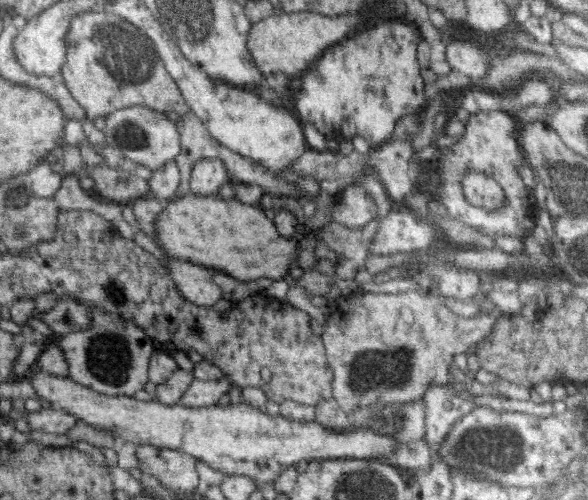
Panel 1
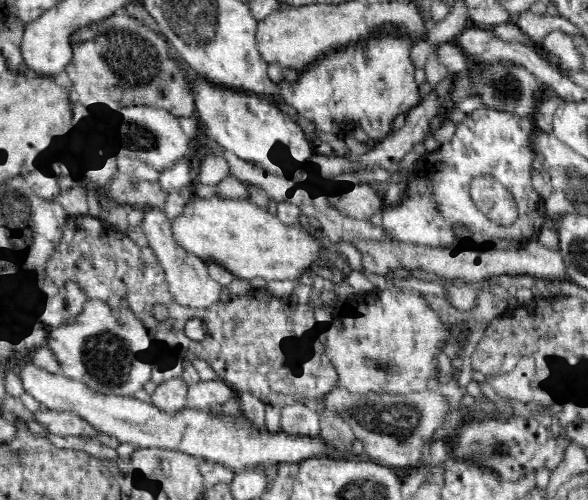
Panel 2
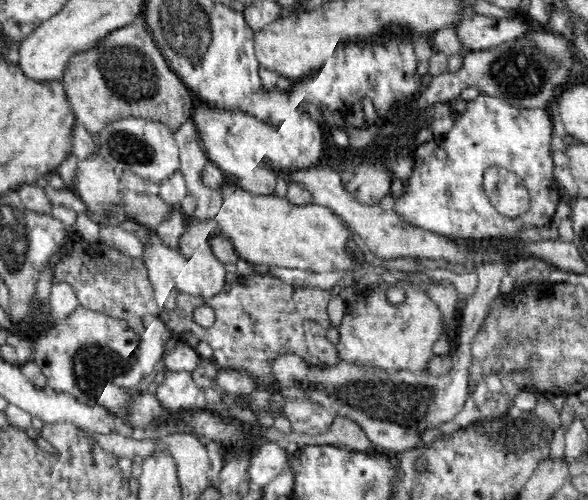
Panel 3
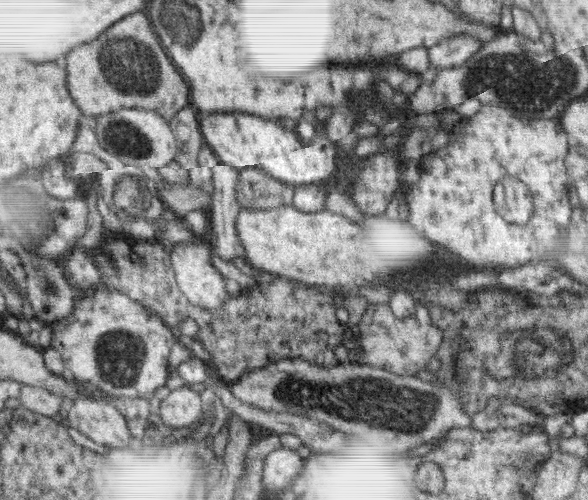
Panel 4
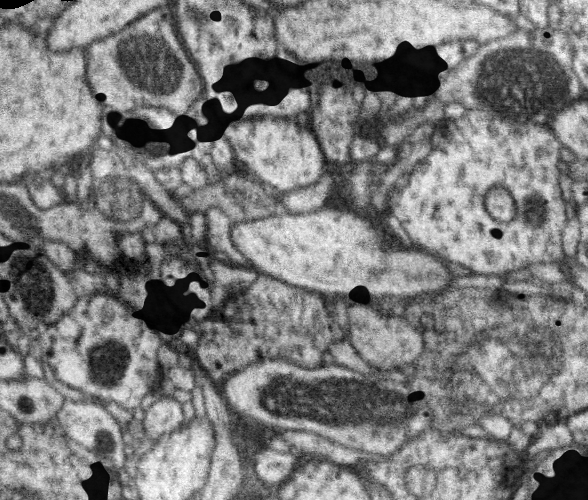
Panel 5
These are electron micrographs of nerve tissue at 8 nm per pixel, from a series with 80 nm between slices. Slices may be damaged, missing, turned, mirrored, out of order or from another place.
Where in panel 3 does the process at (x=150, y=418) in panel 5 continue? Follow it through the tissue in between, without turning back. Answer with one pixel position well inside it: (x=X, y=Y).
(x=179, y=392)

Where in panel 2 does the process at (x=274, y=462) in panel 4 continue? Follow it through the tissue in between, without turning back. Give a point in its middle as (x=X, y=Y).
(x=246, y=486)

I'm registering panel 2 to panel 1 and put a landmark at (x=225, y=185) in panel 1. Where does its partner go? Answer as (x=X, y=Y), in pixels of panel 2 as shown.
(x=225, y=185)

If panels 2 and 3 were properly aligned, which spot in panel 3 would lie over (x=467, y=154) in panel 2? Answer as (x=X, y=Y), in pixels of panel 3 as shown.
(x=475, y=141)

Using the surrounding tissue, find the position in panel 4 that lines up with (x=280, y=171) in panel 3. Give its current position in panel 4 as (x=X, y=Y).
(x=286, y=181)

